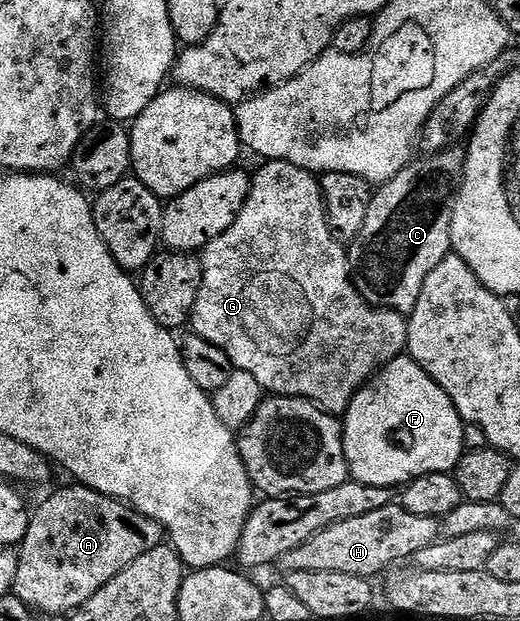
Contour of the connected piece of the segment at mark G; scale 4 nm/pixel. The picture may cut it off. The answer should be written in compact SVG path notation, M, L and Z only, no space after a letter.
M270 161L261 166L256 174L251 174L248 198L238 219L234 219L234 223L230 223L230 227L226 227L226 231L222 231L218 239L214 239L202 250L200 290L192 308L190 329L202 339L206 339L206 343L222 347L222 351L226 351L226 355L232 360L233 366L254 375L254 379L258 379L260 386L269 394L277 397L305 397L330 414L343 415L348 412L355 393L371 381L377 371L407 350L408 323L403 313L397 313L394 309L375 309L368 305L354 287L352 275L348 272L348 254L345 246L337 241L328 226L324 196L317 174L309 173L302 167L294 167L294 163L289 161Z

